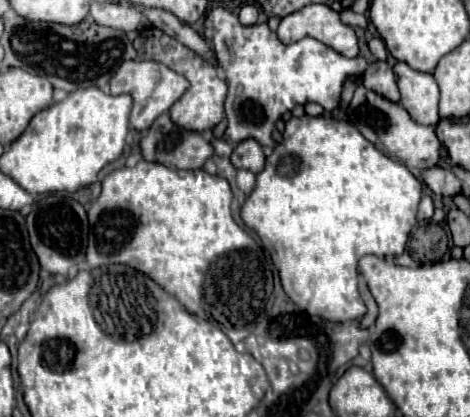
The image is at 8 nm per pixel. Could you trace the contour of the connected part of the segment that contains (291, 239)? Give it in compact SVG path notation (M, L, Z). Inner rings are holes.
M303 116L303 118L291 118L285 124L285 132L283 132L283 142L275 146L273 154L267 158L263 172L257 174L257 184L253 188L253 192L247 196L243 208L241 208L241 218L245 222L247 228L255 230L257 236L261 238L261 242L265 244L265 248L271 254L271 260L275 264L275 268L279 270L281 276L281 284L285 294L299 306L303 308L309 316L318 316L323 320L331 320L331 322L345 322L345 320L359 320L367 308L361 300L361 296L357 294L357 282L359 282L359 274L357 274L357 260L361 256L373 254L379 258L395 258L401 256L409 238L411 228L417 222L417 204L421 200L421 182L399 162L387 158L383 152L379 152L369 140L365 140L361 136L361 132L347 124L347 122L339 122L335 118L325 118L325 116Z

